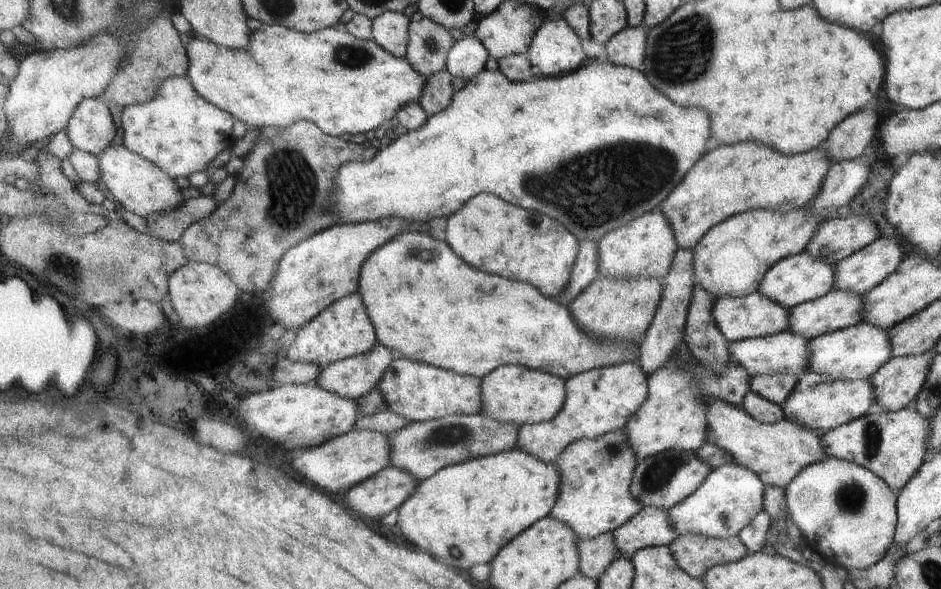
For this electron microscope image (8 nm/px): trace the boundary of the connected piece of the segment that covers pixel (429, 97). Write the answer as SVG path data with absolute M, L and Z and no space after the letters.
M445 69L426 77L426 87L423 88L423 94L419 100L425 108L425 112L433 116L433 114L439 114L451 106L453 96L456 93L452 84L454 76Z

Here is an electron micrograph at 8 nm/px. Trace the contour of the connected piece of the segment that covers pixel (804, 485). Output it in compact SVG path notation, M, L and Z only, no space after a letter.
M825 457L820 462L802 468L783 489L783 506L790 519L801 532L804 543L825 562L844 570L866 570L879 562L892 544L896 525L896 496L883 480L879 480L878 476L866 468L852 462Z

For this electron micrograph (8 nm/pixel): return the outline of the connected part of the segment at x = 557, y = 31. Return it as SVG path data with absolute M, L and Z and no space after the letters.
M564 17L545 20L527 55L537 73L545 77L575 72L587 58L581 39Z

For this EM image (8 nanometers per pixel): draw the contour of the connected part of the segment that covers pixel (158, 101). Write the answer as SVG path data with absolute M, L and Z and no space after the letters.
M190 75L165 80L155 100L124 108L121 122L123 144L159 165L174 179L207 170L213 160L223 150L231 150L235 142L233 115L205 100L194 87Z

